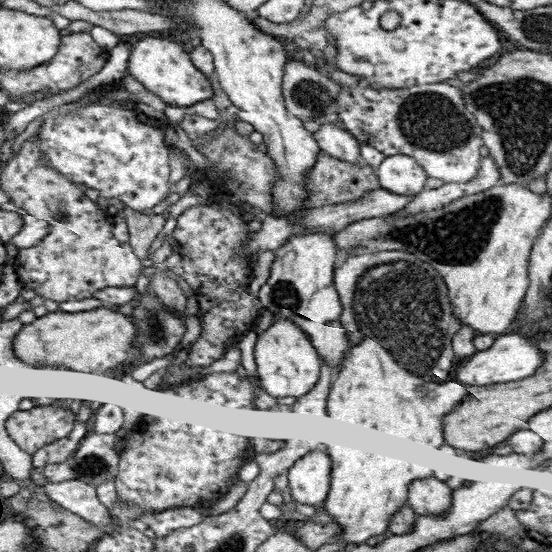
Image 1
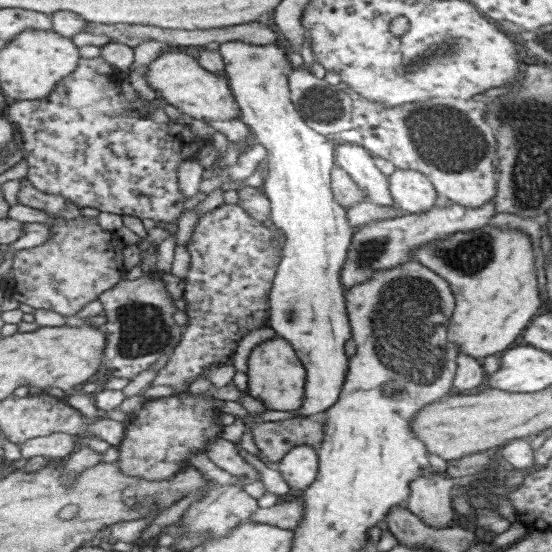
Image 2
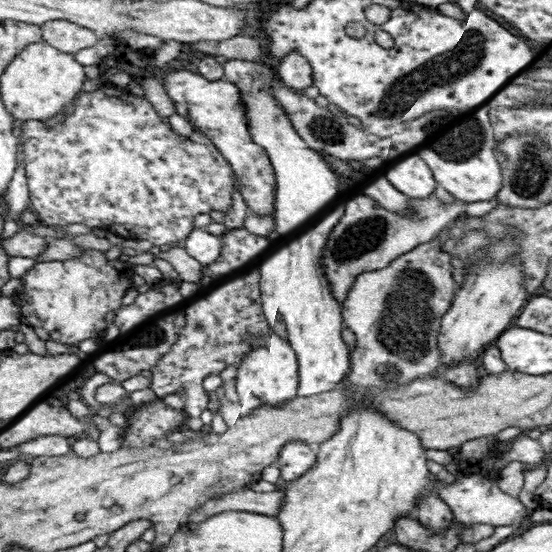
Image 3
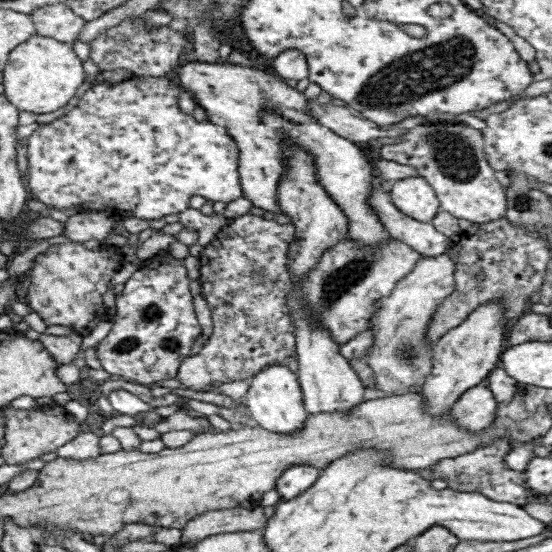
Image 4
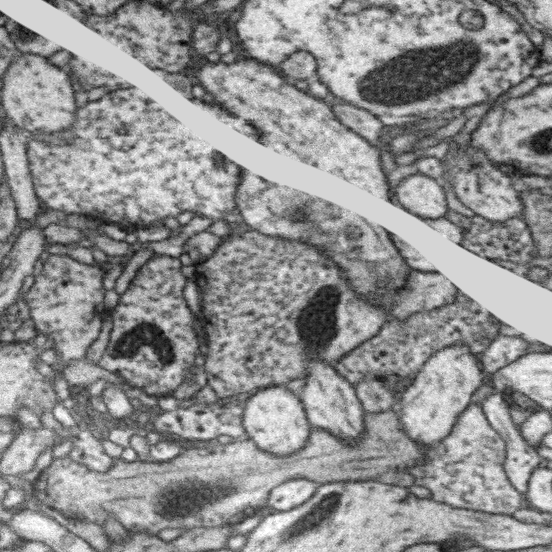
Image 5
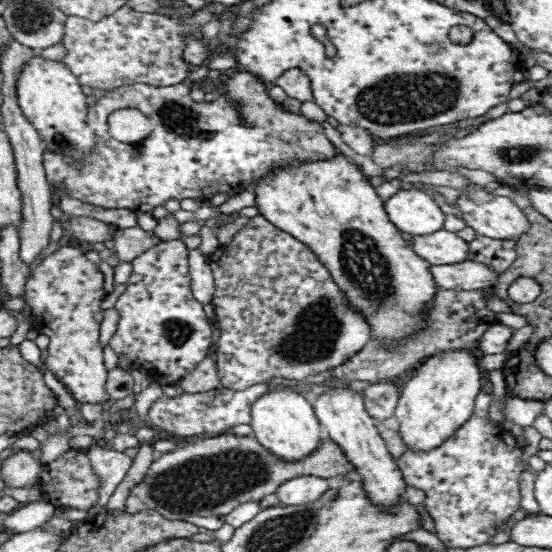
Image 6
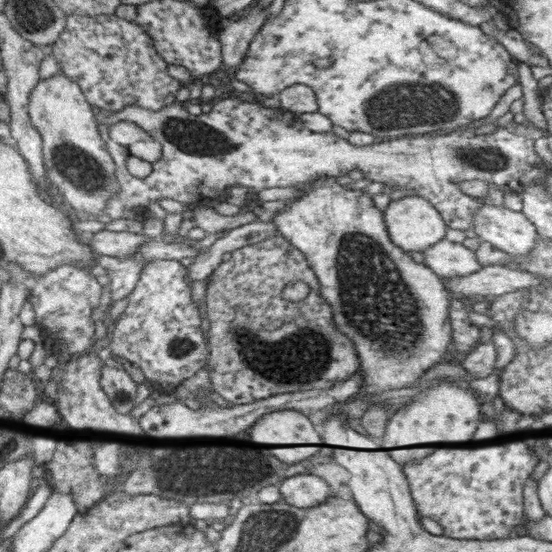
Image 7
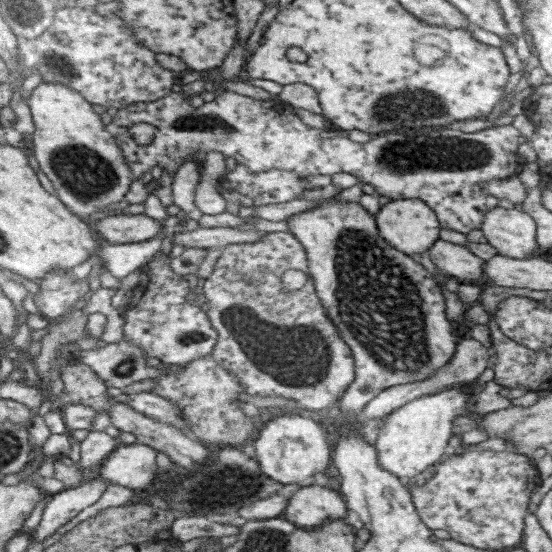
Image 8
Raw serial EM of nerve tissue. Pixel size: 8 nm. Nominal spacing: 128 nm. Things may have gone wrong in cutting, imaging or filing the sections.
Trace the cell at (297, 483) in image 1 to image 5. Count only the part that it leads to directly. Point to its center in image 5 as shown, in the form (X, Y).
(290, 494)

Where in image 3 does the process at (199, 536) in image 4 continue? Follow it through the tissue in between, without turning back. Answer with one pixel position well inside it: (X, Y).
(268, 503)

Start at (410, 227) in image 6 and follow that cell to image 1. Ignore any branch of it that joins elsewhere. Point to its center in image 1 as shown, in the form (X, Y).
(399, 174)

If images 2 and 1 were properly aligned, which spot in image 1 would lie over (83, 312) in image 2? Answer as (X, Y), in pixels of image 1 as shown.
(96, 306)

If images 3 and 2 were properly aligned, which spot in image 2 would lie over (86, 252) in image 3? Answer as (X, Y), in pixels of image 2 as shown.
(82, 234)

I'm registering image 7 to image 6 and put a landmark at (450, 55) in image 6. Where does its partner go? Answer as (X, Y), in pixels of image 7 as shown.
(454, 57)

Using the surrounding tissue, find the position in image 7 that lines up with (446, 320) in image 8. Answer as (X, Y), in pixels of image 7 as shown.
(450, 329)

